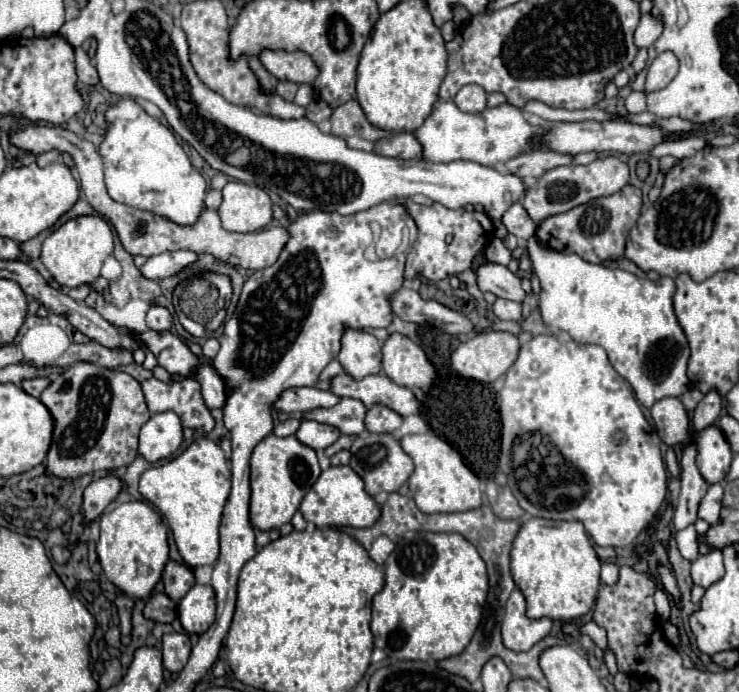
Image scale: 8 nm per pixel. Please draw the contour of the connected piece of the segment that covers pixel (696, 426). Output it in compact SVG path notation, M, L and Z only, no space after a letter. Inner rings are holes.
M716 390L708 392L702 398L702 402L696 406L696 410L694 410L692 430L700 432L700 430L712 426L716 422L716 418L718 418L720 410L722 410L722 398L720 398L720 394L716 394Z

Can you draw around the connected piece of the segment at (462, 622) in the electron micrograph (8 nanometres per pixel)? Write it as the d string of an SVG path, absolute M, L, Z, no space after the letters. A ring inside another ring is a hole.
M412 532L396 544L396 550L388 556L386 564L386 586L372 600L372 622L374 646L384 650L396 660L444 660L460 654L480 618L488 594L486 566L478 550L460 534L434 534L434 532Z

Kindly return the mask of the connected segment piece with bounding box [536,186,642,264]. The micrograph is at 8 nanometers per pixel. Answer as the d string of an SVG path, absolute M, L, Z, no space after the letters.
M624 186L620 192L612 196L594 198L588 204L576 206L564 214L556 214L546 218L538 230L538 240L556 250L562 246L564 252L576 252L582 260L592 264L602 264L606 258L616 258L624 254L624 244L630 228L636 224L642 208L642 192L634 186Z

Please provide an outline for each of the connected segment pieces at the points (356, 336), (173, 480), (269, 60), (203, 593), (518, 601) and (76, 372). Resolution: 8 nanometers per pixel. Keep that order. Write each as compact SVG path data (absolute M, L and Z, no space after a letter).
M344 328L342 348L338 354L340 364L352 378L364 378L380 372L380 348L382 344L366 330Z
M198 438L174 460L146 470L140 478L140 494L166 516L178 552L188 566L196 568L216 562L224 502L230 494L228 462L216 442Z
M264 50L260 62L278 80L290 80L294 84L312 84L318 76L318 66L306 52Z
M196 584L178 604L178 618L188 634L202 634L214 622L216 598L212 586Z
M516 588L506 604L506 616L502 620L502 642L514 652L526 652L542 638L550 634L552 620L540 618L530 620L526 616L526 602L522 592Z
M76 362L40 394L40 402L54 418L52 444L46 454L46 474L76 480L98 470L116 470L134 462L138 432L150 412L140 384L126 372Z

